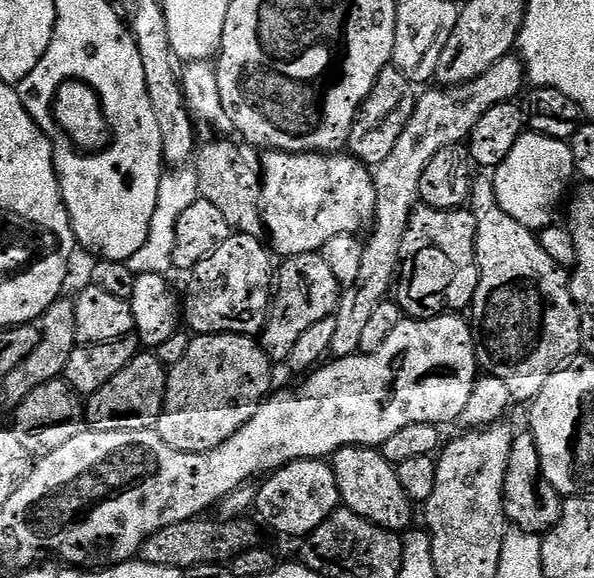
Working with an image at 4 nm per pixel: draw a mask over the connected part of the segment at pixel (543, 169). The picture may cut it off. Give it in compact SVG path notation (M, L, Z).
M524 131L519 136L513 151L509 151L509 155L505 155L505 159L493 170L499 206L507 215L517 219L517 223L532 231L542 231L556 224L559 204L563 196L565 201L572 188L571 180L576 180L576 177L570 144L530 131Z

